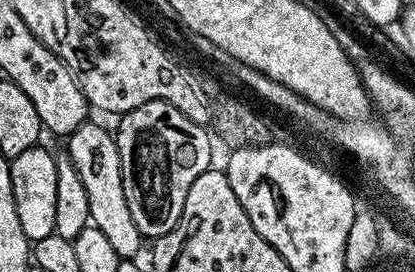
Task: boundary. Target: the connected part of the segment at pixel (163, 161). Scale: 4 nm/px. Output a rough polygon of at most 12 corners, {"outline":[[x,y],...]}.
{"outline":[[164,100],[114,133],[129,214],[169,234],[212,167],[208,129]]}

